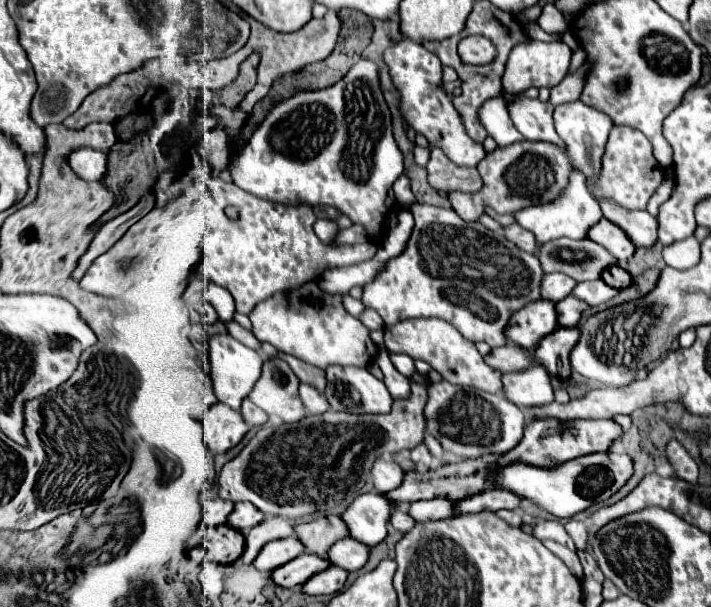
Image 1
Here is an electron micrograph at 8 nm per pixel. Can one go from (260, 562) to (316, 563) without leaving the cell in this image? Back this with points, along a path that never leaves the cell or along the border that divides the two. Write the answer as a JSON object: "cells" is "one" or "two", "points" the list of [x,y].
{"cells":"two","points":[[272,573],[275,569],[281,568],[285,563],[296,559],[299,555],[306,552]]}

